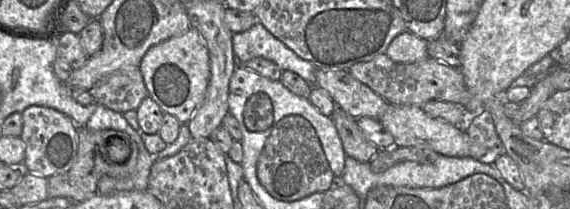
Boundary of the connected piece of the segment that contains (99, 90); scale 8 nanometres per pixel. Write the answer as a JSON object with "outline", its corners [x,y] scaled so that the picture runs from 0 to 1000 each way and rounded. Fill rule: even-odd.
{"outline":[[[223,316],[177,373],[172,402],[154,431],[165,488],[193,526],[219,541],[240,526],[249,478],[260,459],[244,316]]]}

